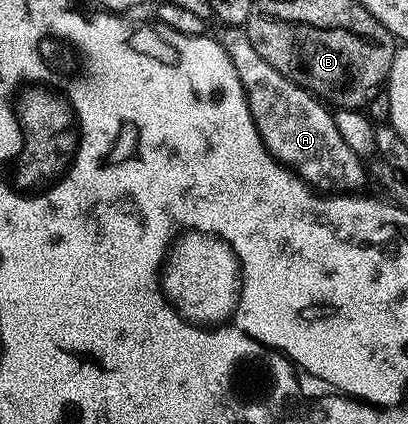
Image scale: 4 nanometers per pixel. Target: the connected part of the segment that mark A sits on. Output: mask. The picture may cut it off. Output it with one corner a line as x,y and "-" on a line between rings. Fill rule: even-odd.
226,27
224,33
226,36
221,36
220,42
223,47
225,47
228,57
232,61
232,65
236,65
236,75
240,77
240,81
244,85
244,93
246,94
246,100
248,101
248,107
252,113
252,119
256,125
256,129
260,133
260,137
264,141
264,145
269,149
269,151
274,154
275,159
279,159
286,167
289,167
290,170
296,172
302,180
311,187
317,189
322,193
354,193
359,190
358,187
362,182
366,183
367,168
364,166
363,160
358,154
355,153
352,149
348,149
348,145
344,142
344,137
340,137
340,129
336,129
336,121
334,120
333,114
327,109
327,106
320,102
311,92
307,91
305,87
302,87
299,83
294,83
288,77
284,77
276,69
272,69
272,65
268,65
268,61
264,61
264,57
260,57
260,53
256,53
256,49
252,49
250,44
250,39
246,35
245,30
242,27

